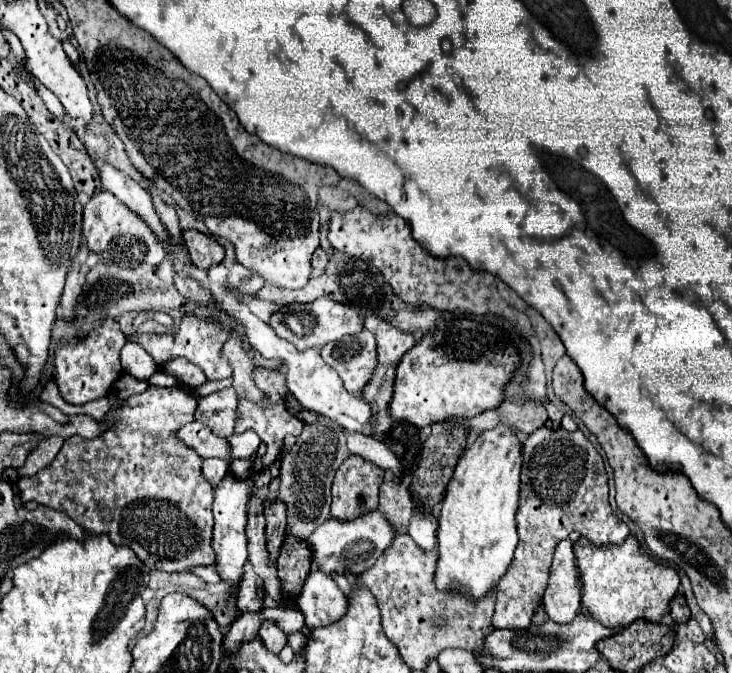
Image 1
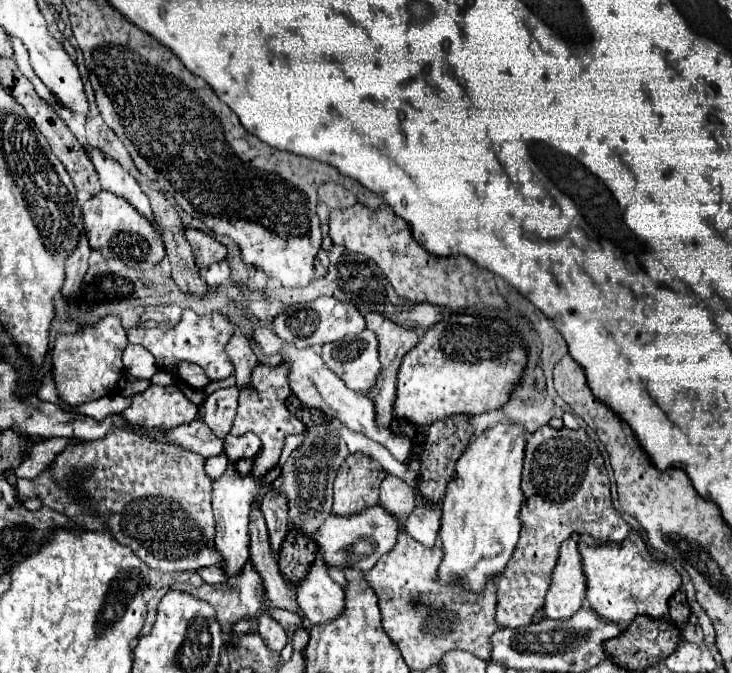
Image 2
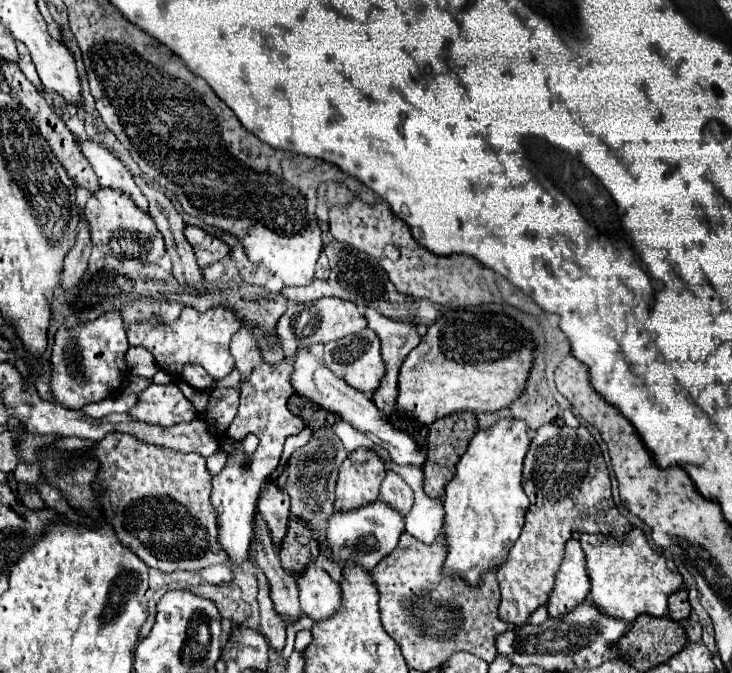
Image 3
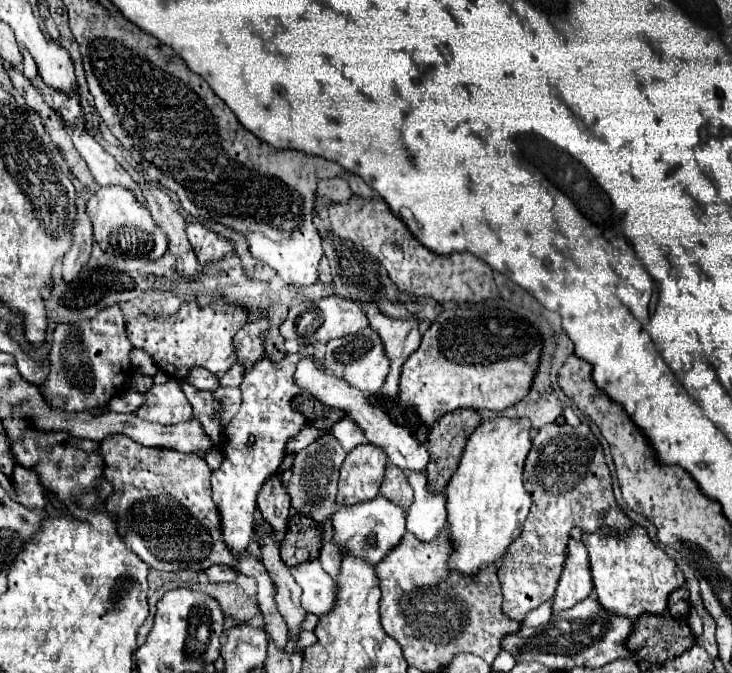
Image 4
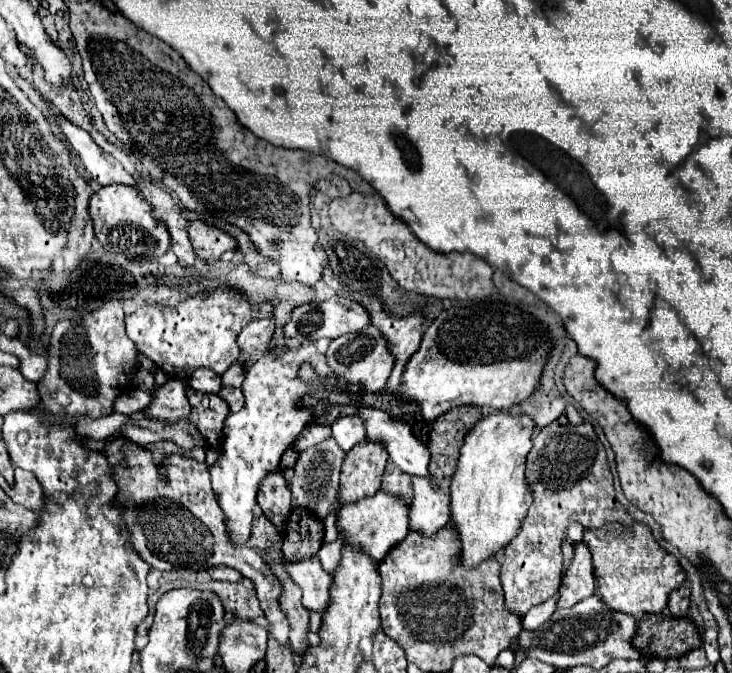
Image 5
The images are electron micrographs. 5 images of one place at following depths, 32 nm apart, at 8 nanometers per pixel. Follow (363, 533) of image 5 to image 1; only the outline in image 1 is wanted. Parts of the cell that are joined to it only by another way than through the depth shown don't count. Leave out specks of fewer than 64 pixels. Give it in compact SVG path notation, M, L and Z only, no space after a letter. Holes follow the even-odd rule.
M372 510L364 516L358 516L354 520L336 520L328 518L312 536L308 538L308 544L312 546L312 564L320 564L326 572L354 572L362 574L368 568L374 566L374 562L384 554L386 548L390 548L394 540L394 528L386 520L386 516L380 510Z

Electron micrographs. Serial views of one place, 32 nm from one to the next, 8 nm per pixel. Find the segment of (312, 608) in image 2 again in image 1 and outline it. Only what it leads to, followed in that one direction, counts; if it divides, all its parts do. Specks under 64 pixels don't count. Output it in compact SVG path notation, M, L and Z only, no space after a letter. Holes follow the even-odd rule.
M314 566L304 580L296 606L304 614L306 626L318 628L336 622L338 616L344 616L344 610L348 610L348 598L326 572L320 572L320 568Z

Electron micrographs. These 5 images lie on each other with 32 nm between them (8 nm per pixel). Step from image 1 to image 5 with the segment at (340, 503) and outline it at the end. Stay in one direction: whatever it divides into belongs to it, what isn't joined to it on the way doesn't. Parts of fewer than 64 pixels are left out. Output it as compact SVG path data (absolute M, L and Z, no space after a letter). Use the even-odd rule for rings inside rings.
M362 440L344 458L340 472L340 502L374 496L380 490L388 452L382 442Z

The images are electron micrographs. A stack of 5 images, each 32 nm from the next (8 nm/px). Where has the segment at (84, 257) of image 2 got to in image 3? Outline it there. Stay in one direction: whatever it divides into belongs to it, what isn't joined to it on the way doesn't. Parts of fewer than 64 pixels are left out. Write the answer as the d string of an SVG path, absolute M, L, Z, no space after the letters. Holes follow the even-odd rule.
M80 210L80 226L76 228L76 244L64 258L64 272L62 272L62 286L64 290L74 288L80 282L80 276L84 274L84 268L88 266L92 250L92 240L90 240L90 228L84 218L84 212Z

